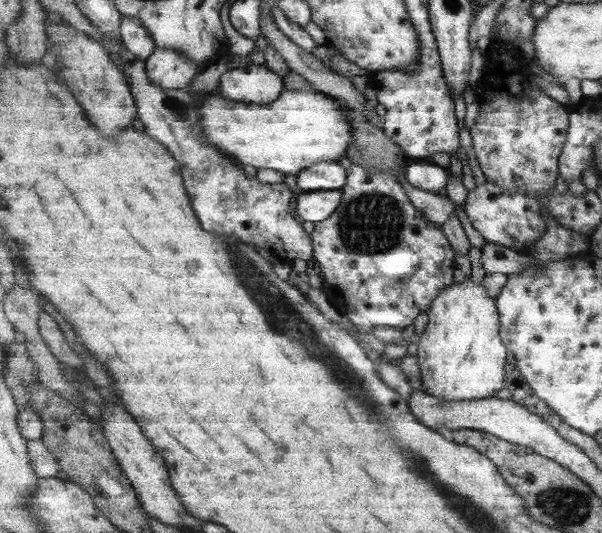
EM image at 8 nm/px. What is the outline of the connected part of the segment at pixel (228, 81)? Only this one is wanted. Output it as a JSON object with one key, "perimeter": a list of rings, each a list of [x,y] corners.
{"perimeter":[[[249,64],[229,70],[221,76],[219,92],[236,102],[270,104],[286,90],[282,76],[263,65]]]}

